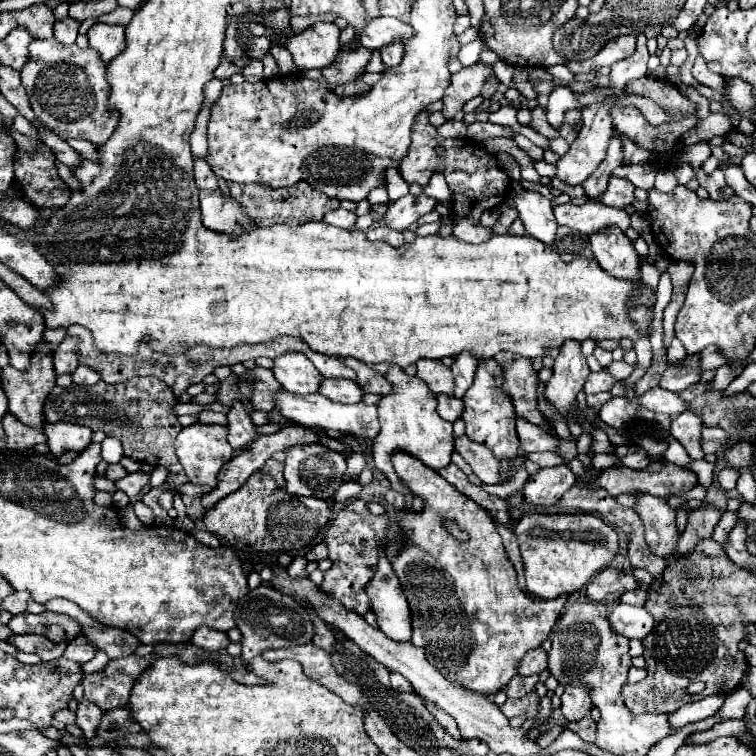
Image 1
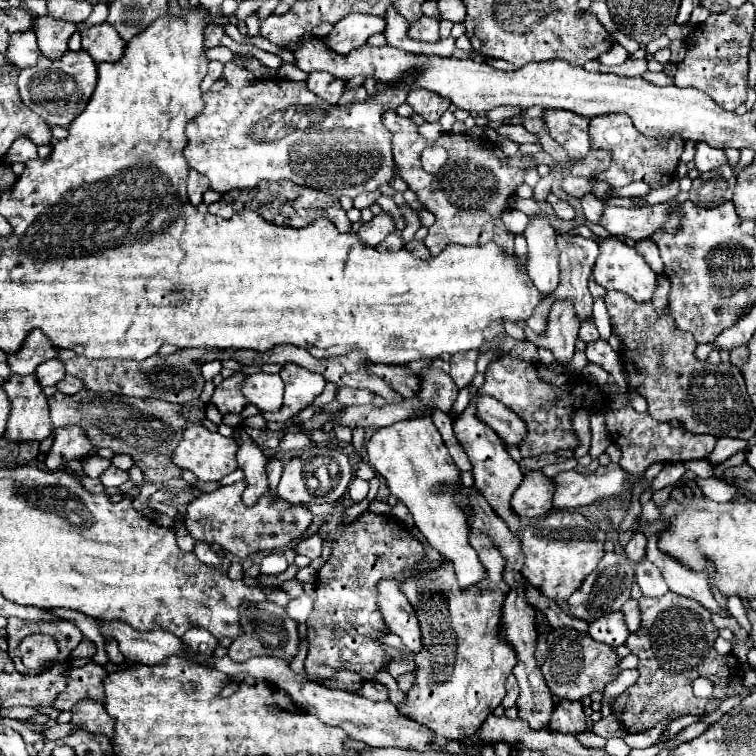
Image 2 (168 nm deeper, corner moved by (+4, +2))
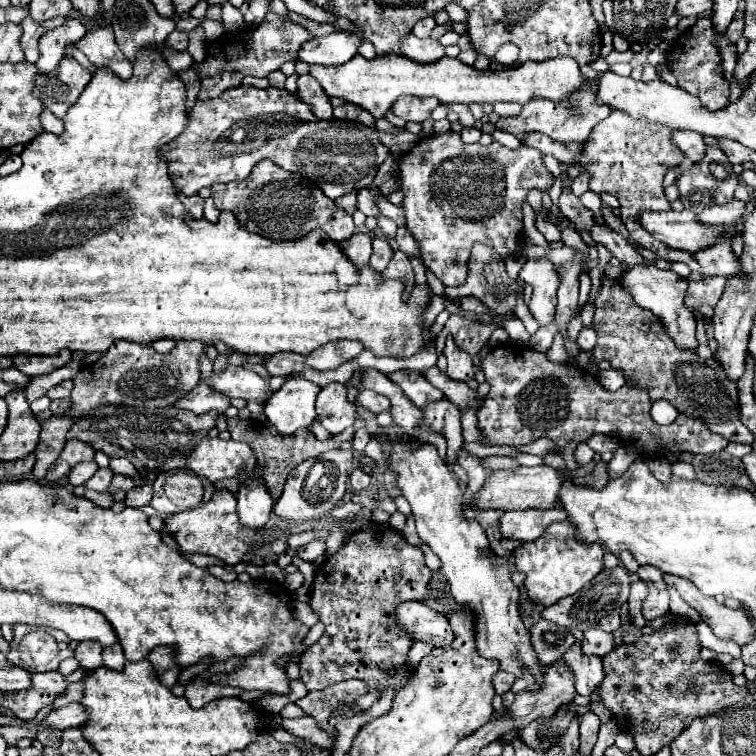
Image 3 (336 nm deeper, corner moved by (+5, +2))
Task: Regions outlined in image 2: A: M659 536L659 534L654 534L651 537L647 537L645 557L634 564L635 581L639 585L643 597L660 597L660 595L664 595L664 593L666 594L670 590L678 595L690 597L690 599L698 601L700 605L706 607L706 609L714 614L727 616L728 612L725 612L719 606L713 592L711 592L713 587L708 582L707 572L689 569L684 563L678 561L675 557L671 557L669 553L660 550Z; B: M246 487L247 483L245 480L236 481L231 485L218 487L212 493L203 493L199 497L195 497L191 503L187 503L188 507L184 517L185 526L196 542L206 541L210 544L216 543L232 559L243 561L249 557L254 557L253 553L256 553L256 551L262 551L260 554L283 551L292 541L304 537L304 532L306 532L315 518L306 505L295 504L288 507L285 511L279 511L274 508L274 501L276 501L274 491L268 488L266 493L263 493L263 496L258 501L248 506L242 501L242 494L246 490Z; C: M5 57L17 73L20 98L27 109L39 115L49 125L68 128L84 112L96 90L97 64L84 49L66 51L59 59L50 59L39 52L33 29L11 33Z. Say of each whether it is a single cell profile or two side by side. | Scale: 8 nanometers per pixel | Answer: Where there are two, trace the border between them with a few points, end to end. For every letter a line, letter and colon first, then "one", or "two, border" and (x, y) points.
A: two, border (645, 555), (661, 573), (669, 589)
B: one
C: two, border (39, 52), (36, 55), (36, 62), (34, 64), (19, 70)

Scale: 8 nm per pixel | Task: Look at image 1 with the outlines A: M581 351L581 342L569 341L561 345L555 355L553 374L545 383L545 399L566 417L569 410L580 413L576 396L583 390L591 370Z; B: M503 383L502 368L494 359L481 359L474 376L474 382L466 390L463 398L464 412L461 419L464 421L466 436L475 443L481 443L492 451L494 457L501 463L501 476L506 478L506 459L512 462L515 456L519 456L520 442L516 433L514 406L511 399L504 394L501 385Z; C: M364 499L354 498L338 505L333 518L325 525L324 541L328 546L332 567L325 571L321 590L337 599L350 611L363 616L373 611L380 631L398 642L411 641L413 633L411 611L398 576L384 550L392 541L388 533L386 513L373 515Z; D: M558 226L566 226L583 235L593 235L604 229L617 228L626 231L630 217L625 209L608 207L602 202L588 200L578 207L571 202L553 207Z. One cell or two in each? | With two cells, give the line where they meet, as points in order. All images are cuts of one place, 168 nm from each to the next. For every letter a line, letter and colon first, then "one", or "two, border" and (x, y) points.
A: one
B: one
C: two, border (383, 551), (379, 554), (373, 577), (365, 585), (365, 593), (370, 601), (371, 610)
D: one

